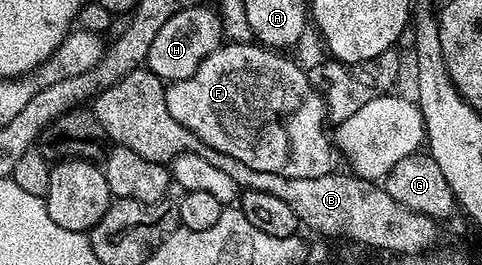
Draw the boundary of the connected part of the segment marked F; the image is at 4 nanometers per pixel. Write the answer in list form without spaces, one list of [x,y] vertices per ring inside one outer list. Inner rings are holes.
[[[256,42],[221,43],[214,54],[207,56],[202,62],[202,66],[198,66],[198,70],[194,74],[190,74],[190,78],[173,80],[165,87],[166,110],[170,110],[170,115],[182,126],[186,126],[186,130],[190,130],[190,134],[198,134],[198,138],[202,138],[202,142],[206,142],[206,146],[214,146],[214,150],[222,150],[222,154],[230,154],[230,158],[238,158],[238,162],[246,162],[246,166],[250,166],[250,170],[266,170],[270,174],[282,174],[286,178],[322,178],[326,174],[337,171],[338,168],[338,164],[336,164],[337,145],[330,132],[328,136],[328,128],[324,125],[324,119],[327,121],[330,116],[326,100],[318,90],[314,90],[307,71],[303,67],[300,69],[294,61],[287,60],[284,56],[287,55],[265,48]]]

